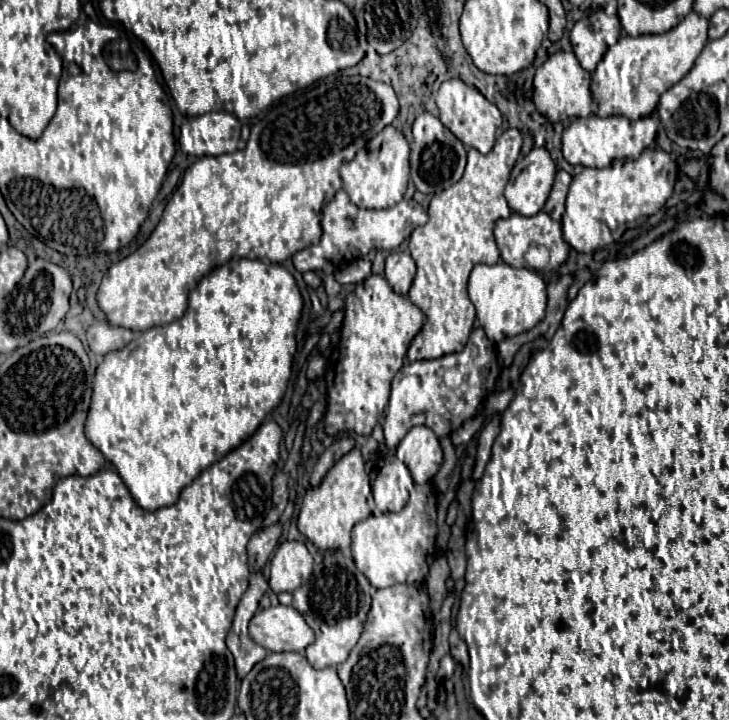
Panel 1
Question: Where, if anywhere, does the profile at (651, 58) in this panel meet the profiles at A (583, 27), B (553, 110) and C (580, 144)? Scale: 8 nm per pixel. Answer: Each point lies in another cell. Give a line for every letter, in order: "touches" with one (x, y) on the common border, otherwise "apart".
A: touches (605, 52)
B: touches (591, 94)
C: touches (623, 116)

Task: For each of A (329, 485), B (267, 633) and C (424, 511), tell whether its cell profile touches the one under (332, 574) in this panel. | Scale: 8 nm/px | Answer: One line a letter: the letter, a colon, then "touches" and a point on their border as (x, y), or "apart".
A: touches (333, 549)
B: touches (307, 624)
C: touches (361, 571)

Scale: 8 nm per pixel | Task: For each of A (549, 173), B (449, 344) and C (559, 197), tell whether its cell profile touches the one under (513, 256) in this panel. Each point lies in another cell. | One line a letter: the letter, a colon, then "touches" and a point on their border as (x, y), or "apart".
A: touches (526, 216)
B: touches (494, 236)
C: touches (550, 216)

